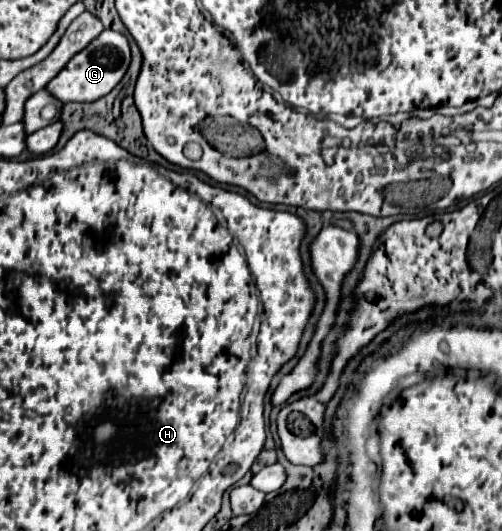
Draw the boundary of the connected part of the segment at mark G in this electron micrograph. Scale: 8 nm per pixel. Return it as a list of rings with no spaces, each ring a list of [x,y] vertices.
[[[105,29],[83,51],[79,51],[79,55],[73,55],[67,67],[63,67],[63,71],[59,71],[59,75],[55,75],[55,79],[51,79],[51,83],[47,83],[45,89],[51,91],[51,95],[55,95],[61,103],[69,101],[91,103],[107,95],[121,81],[121,77],[129,67],[129,61],[131,51],[127,39],[121,33]]]

